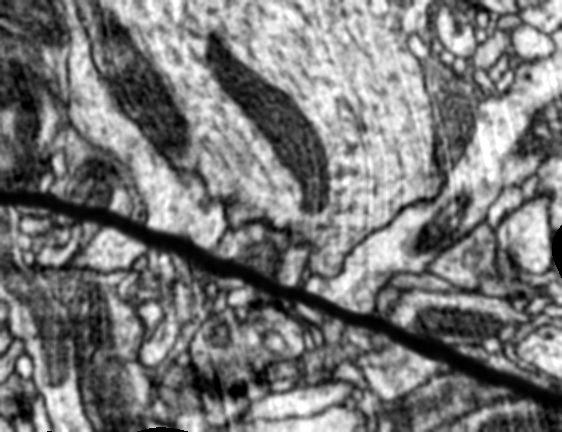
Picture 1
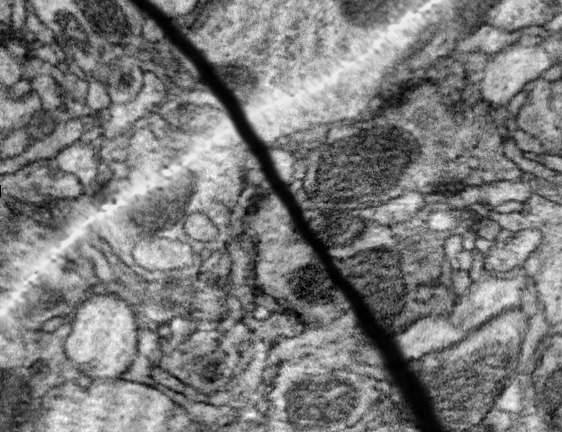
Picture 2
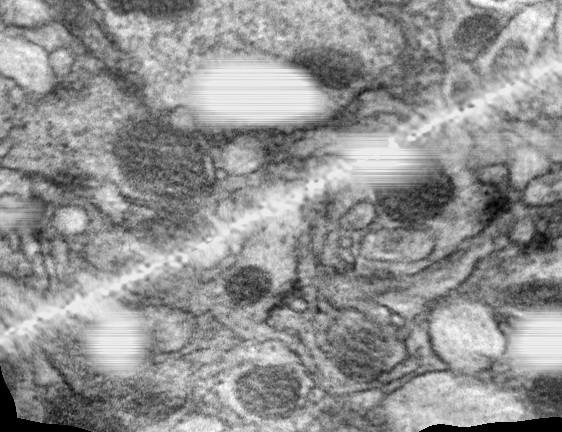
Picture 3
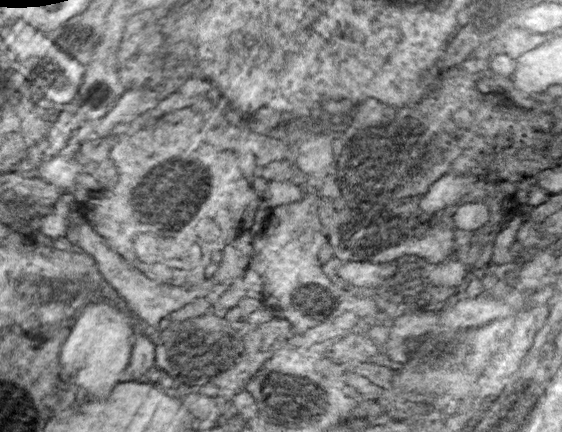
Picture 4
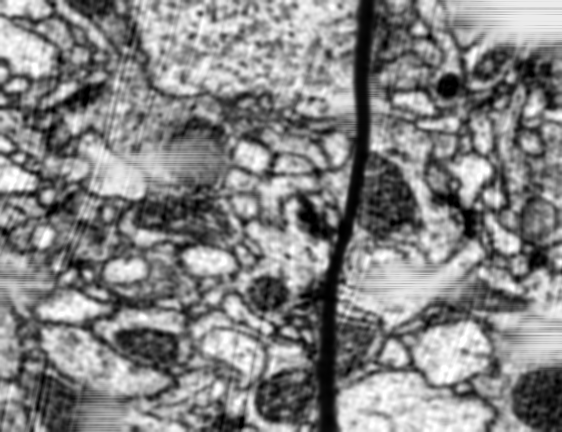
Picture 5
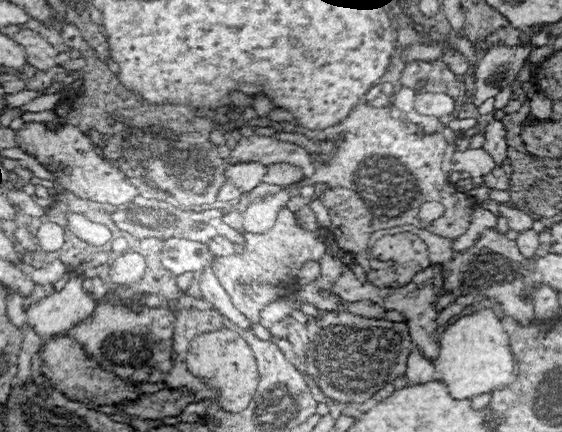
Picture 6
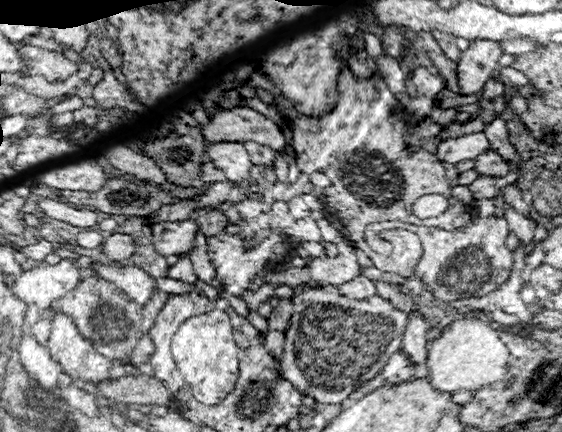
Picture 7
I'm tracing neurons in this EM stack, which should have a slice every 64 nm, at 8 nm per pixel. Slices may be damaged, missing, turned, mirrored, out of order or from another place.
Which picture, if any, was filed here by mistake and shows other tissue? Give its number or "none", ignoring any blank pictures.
1

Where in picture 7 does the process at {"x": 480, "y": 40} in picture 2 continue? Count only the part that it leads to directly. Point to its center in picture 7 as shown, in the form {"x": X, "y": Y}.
{"x": 56, "y": 69}

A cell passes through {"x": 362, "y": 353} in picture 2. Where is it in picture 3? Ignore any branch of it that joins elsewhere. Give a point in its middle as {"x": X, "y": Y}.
{"x": 199, "y": 358}

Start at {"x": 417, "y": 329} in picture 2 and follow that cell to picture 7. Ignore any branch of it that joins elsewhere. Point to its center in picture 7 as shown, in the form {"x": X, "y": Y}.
{"x": 45, "y": 283}

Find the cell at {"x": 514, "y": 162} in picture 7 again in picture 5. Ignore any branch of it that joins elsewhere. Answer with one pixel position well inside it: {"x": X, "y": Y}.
{"x": 483, "y": 134}

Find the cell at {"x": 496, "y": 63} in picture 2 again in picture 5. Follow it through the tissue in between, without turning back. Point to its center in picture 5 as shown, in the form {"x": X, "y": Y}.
{"x": 29, "y": 56}

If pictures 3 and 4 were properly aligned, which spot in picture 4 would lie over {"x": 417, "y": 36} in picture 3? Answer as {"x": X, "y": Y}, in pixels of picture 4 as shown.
{"x": 147, "y": 30}

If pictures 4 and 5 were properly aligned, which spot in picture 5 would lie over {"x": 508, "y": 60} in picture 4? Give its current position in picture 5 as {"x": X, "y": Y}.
{"x": 72, "y": 51}

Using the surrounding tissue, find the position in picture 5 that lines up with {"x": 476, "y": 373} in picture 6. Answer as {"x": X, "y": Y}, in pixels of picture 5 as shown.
{"x": 455, "y": 369}

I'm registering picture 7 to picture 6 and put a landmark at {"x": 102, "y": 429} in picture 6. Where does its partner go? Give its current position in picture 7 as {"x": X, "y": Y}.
{"x": 94, "y": 414}

